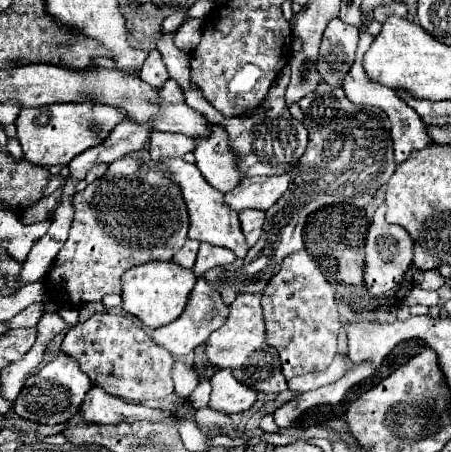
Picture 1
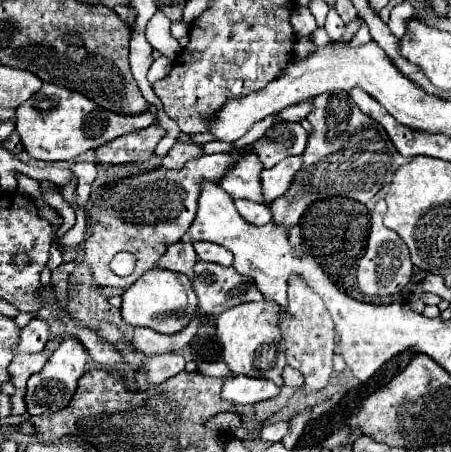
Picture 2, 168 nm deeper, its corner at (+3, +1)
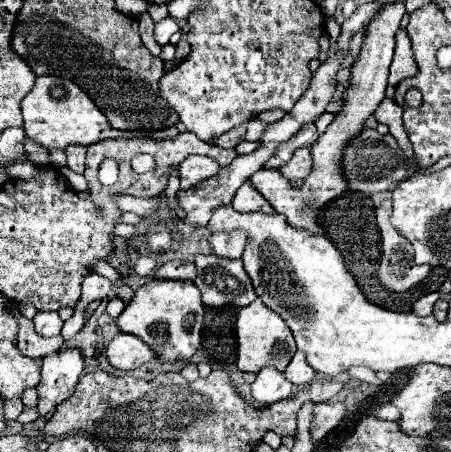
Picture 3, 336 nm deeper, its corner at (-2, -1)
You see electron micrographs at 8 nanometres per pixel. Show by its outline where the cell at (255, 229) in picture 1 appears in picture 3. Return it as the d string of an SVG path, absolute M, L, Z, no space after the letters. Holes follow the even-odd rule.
M249 180L237 190L231 206L237 212L265 212L265 214L273 212L273 206L255 190L255 186Z

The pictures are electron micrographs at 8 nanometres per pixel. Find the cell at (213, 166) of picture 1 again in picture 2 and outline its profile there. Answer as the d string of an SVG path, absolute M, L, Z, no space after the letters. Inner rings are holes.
M244 150L236 158L236 162L230 166L230 170L218 180L218 186L228 192L234 200L236 198L246 198L246 200L256 200L264 202L260 198L260 188L258 188L258 178L260 178L260 160L256 154Z

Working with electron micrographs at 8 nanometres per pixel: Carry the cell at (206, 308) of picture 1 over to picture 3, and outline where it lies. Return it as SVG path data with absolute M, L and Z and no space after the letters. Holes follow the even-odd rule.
M119 334L115 336L107 348L105 348L107 360L117 370L135 370L141 364L153 360L153 352L145 348L143 340L137 340L137 336Z

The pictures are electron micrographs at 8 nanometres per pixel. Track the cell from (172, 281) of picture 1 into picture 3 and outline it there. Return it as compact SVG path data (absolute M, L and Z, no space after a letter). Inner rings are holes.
M151 280L141 286L127 308L119 314L117 326L125 334L139 336L159 358L161 364L189 360L201 346L205 308L199 288L193 282Z

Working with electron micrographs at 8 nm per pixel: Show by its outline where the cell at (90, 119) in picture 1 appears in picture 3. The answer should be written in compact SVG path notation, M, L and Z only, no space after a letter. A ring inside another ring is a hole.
M37 76L33 90L23 98L23 118L27 138L45 148L67 148L71 144L89 146L105 138L133 138L147 136L145 132L125 132L115 130L107 122L105 114L95 106L95 102L71 80L59 76Z

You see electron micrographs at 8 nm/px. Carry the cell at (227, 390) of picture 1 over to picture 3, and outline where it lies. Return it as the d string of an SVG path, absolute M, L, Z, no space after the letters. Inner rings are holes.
M265 366L257 374L257 380L251 384L251 394L255 402L259 402L261 406L273 404L277 400L285 400L291 396L291 392L293 392L293 384L289 384L283 372L279 372L273 366Z

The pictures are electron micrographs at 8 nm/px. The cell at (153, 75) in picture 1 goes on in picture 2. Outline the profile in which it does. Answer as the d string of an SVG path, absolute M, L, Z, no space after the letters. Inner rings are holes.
M166 56L156 58L156 60L152 62L150 70L148 70L148 82L154 86L158 80L166 78L166 76L170 74L170 70L172 70L172 60L170 60L170 58L166 58Z

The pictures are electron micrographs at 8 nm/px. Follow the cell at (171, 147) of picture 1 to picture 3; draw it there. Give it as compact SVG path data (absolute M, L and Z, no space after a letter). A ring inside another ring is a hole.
M189 156L181 164L181 190L197 188L201 182L217 176L221 166L207 156Z

